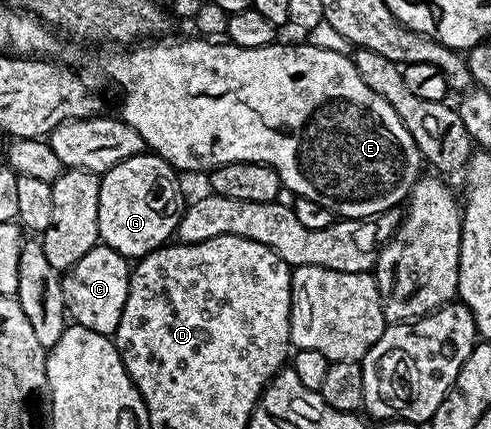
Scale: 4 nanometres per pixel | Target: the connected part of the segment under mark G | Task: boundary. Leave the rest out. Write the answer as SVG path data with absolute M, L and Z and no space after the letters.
M154 153L134 155L109 170L102 172L99 181L99 238L106 246L109 246L124 257L142 257L150 251L155 251L168 242L170 235L176 234L181 218L181 206L179 207L179 187L175 184L177 172L171 164Z

